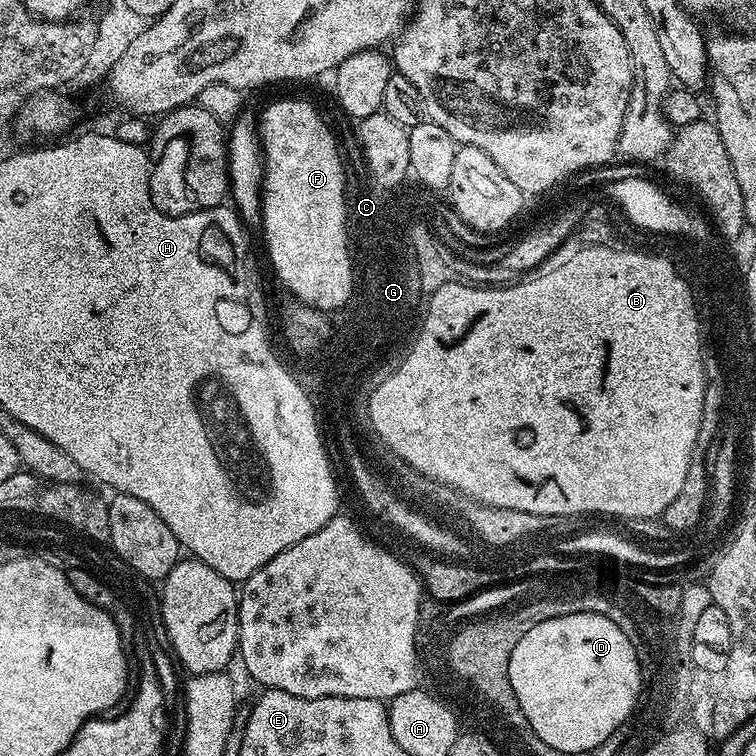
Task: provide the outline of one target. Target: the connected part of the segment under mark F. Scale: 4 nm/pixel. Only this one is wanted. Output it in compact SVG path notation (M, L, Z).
M276 100L268 104L258 116L259 138L262 141L264 179L262 185L262 219L264 218L264 240L268 243L268 256L272 259L272 270L275 275L283 276L300 296L305 300L311 300L318 305L338 305L348 296L348 260L344 250L344 228L340 228L340 220L343 220L344 211L341 211L341 175L340 164L337 164L336 150L332 145L332 137L325 132L326 125L317 119L315 109L317 105L304 100Z

